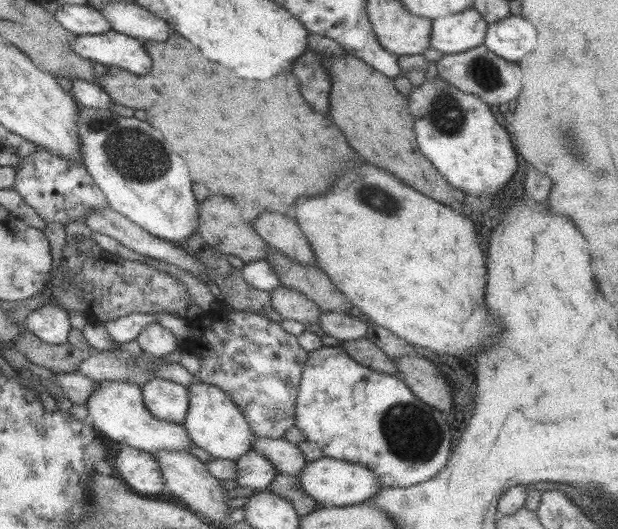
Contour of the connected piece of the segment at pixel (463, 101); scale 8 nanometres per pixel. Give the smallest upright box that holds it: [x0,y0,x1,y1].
[407,76,517,198]

